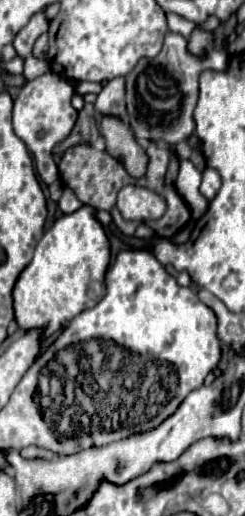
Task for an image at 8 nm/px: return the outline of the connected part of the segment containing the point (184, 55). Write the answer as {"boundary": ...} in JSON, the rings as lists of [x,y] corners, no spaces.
{"boundary":[[[167,33],[163,49],[157,57],[143,57],[127,75],[127,111],[131,129],[143,141],[163,141],[177,145],[187,139],[193,129],[193,109],[199,95],[199,73],[205,69],[223,71],[227,67],[227,53],[221,49],[207,49],[203,57],[189,53],[187,39],[179,33]]]}

